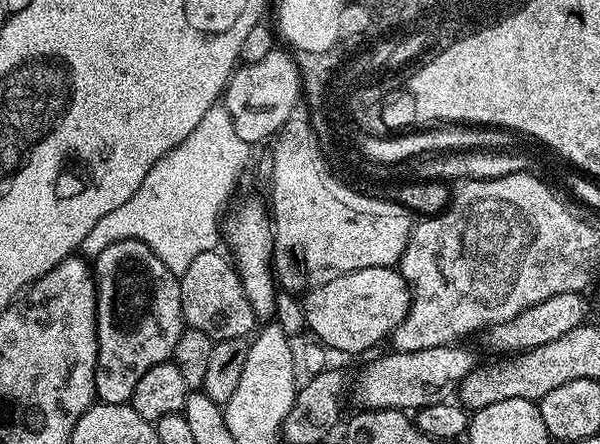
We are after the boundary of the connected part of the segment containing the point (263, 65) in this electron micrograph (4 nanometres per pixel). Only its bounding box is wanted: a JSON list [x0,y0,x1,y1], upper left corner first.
[224,48,302,144]

